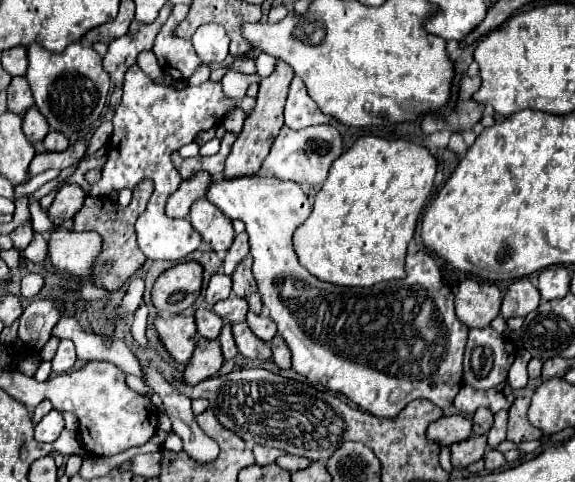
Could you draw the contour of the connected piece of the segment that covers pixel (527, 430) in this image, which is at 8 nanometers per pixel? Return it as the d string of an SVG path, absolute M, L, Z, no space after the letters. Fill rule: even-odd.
M519 397L515 399L515 405L509 409L509 427L507 427L507 441L513 443L523 443L523 441L533 441L541 439L541 431L535 429L529 419L527 419L527 409L529 409L531 399L529 397Z

